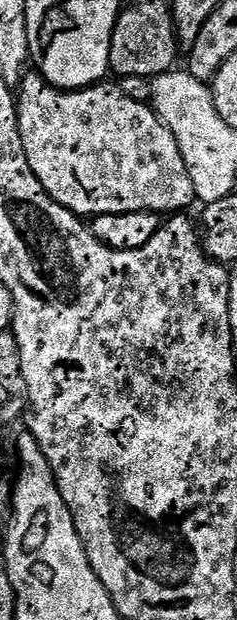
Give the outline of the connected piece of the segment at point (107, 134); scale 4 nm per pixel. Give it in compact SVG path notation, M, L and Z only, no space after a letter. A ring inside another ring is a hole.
M39 73L26 74L21 81L21 86L16 92L17 101L17 124L19 133L23 137L23 149L27 153L27 161L39 177L43 189L59 205L73 212L78 217L92 217L95 215L106 215L107 213L139 213L140 211L151 211L154 213L181 213L196 200L195 186L192 185L192 177L188 172L187 165L184 164L183 155L179 151L179 145L176 144L176 138L171 131L156 115L149 103L140 103L131 101L120 89L120 86L105 87L106 85L94 85L86 87L79 91L62 91L53 87Z

